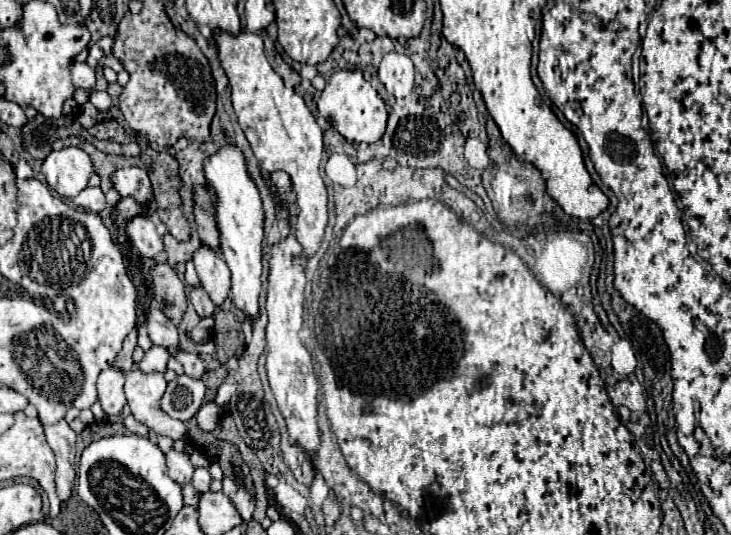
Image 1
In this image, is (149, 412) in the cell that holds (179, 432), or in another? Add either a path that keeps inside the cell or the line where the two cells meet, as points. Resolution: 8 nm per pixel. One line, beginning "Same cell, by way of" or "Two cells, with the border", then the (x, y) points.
Same cell, by way of (164, 426)

